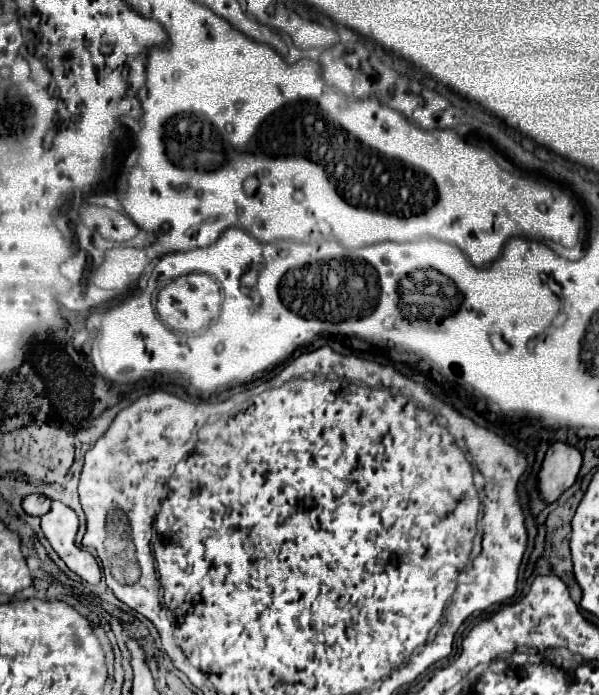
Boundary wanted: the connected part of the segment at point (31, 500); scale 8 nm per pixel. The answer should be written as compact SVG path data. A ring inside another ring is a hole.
M29 494L29 496L23 498L23 504L21 506L31 516L43 516L43 514L49 512L51 500L47 496L43 496L43 494Z

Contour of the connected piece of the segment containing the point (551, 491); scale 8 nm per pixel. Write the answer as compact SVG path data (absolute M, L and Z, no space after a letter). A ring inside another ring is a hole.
M555 442L549 446L541 470L537 474L537 490L547 504L553 504L577 478L581 468L581 452L569 444Z

